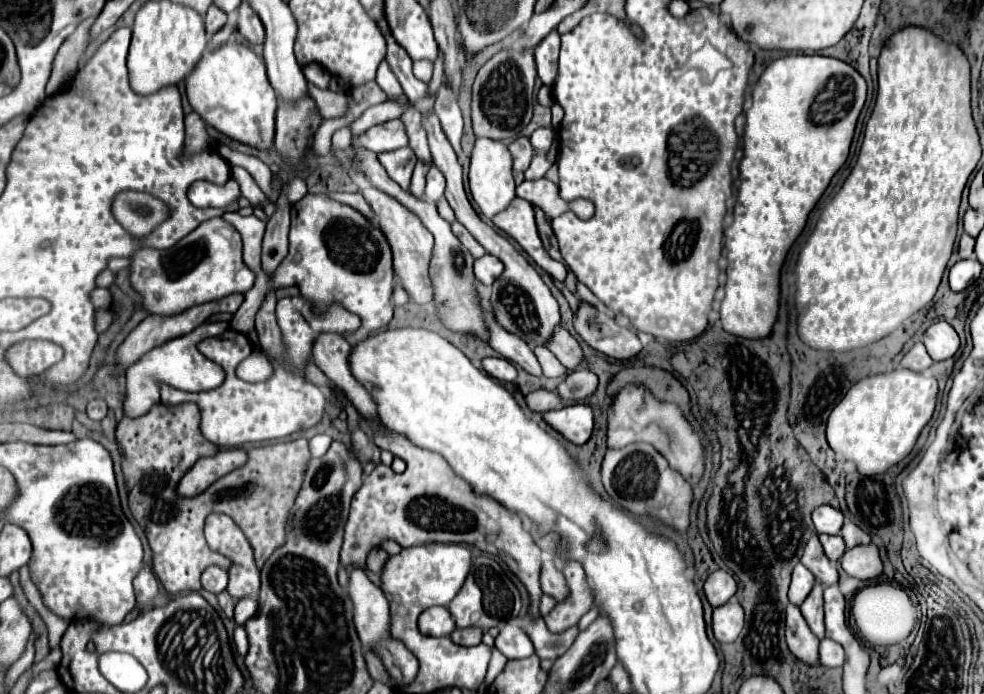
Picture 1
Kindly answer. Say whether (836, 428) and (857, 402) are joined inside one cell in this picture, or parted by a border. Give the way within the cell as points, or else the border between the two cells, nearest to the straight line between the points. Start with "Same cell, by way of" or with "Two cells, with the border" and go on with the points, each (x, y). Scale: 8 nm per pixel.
Same cell, by way of (853, 420)

